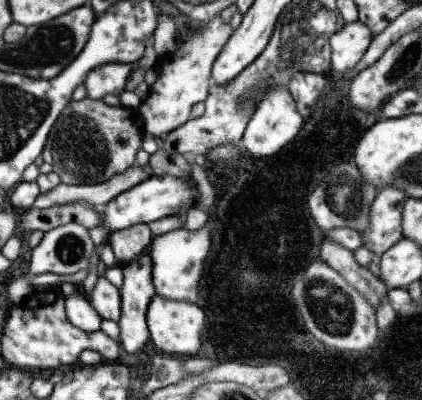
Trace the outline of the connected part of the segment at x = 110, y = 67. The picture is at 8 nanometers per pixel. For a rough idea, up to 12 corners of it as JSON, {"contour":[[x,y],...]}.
{"contour":[[101,64],[84,78],[86,96],[117,96],[136,64]]}

